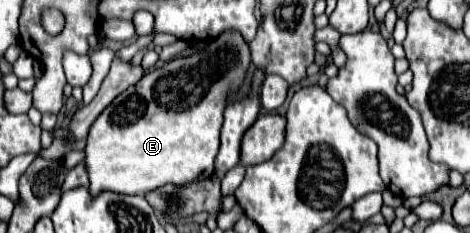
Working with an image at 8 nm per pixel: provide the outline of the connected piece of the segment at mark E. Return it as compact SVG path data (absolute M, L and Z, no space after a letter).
M224 30L218 38L210 40L202 50L192 52L190 56L180 56L174 58L170 62L166 62L160 68L154 68L150 72L146 72L140 82L136 82L134 86L130 86L126 92L118 94L116 100L100 114L100 118L96 118L96 122L92 124L92 130L86 138L86 168L88 168L88 176L90 176L90 192L96 196L102 190L112 190L112 192L120 192L120 194L146 194L152 188L164 186L164 184L184 184L184 182L192 182L198 180L200 176L208 178L212 174L214 168L214 158L218 154L218 146L220 146L220 128L222 128L222 118L224 118L224 110L228 104L228 98L232 94L236 94L246 78L246 72L250 68L252 60L250 60L250 44L244 40L244 36L238 30Z

